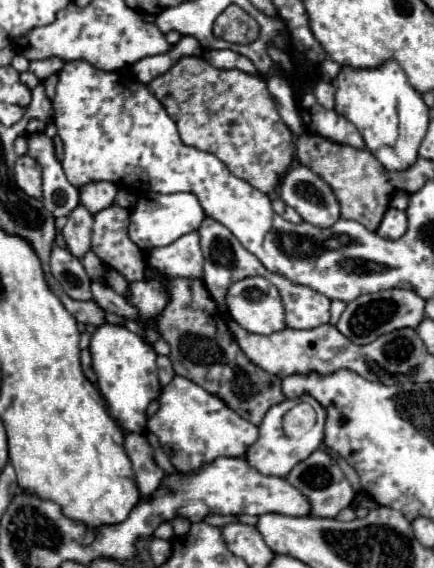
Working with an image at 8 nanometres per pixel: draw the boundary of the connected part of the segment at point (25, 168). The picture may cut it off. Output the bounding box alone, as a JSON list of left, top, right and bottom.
[16,155,42,199]

